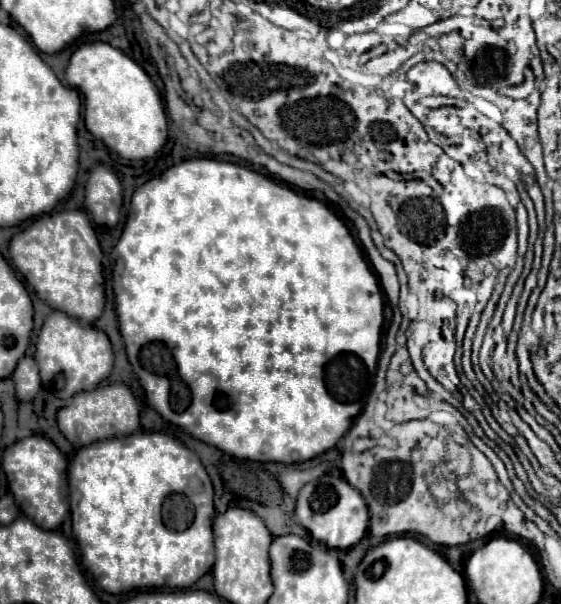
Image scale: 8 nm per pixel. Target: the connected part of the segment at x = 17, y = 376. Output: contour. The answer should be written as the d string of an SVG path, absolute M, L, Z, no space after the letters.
M25 356L19 360L15 374L13 374L13 382L15 382L15 390L17 390L19 400L29 402L37 396L37 392L41 390L41 380L39 380L37 362L31 356Z

